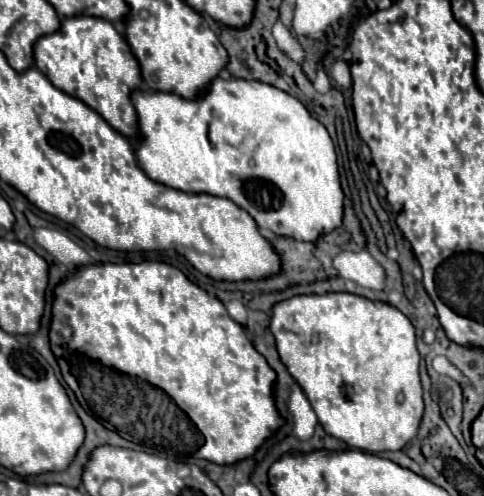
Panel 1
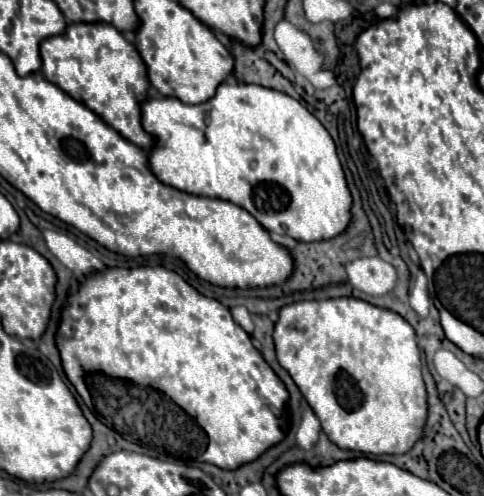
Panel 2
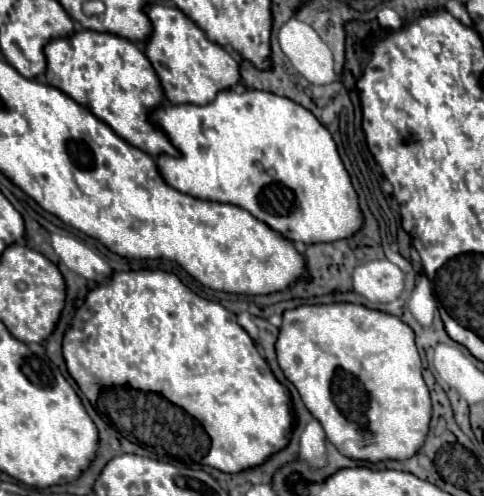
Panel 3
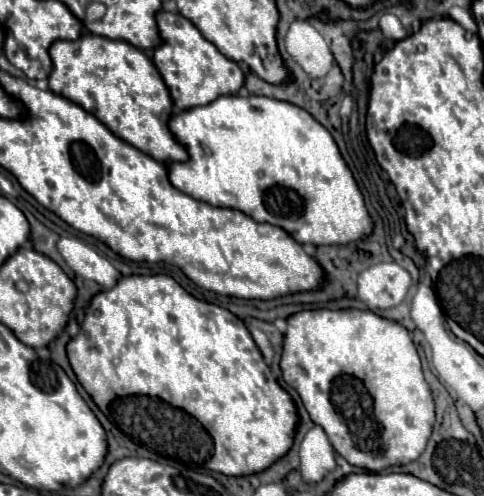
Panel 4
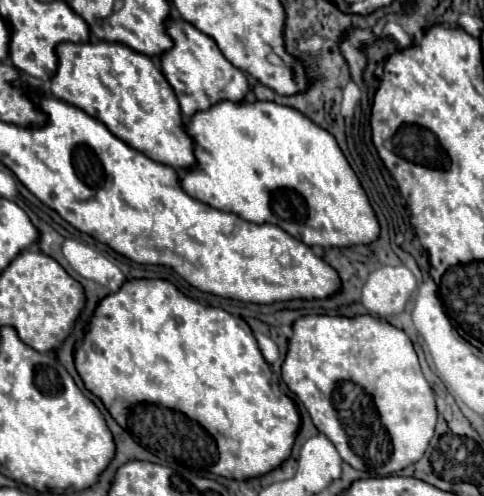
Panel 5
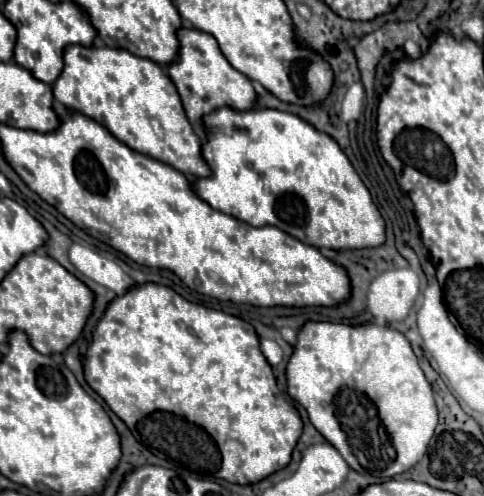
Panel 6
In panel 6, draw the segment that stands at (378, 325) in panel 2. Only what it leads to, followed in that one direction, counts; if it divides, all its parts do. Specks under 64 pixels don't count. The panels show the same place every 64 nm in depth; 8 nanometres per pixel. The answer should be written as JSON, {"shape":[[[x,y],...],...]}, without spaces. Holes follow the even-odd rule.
{"shape":[[[310,320],[298,332],[286,380],[288,394],[306,408],[314,428],[348,460],[352,470],[388,480],[426,454],[438,410],[432,388],[402,332],[374,322],[350,326]]]}

